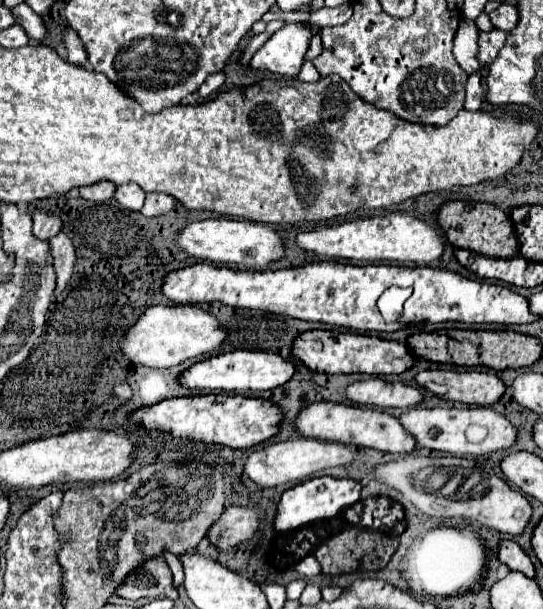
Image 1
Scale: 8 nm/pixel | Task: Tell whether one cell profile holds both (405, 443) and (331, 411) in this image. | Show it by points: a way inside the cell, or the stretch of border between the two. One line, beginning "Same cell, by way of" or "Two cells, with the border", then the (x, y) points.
Same cell, by way of (364, 436)

